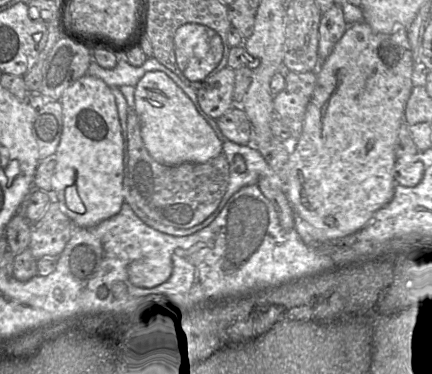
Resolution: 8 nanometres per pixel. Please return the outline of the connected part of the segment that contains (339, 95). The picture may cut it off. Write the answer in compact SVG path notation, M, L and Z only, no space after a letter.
M365 21L347 24L342 38L336 43L331 54L317 68L316 85L306 108L301 136L297 142L291 143L287 163L287 179L283 183L283 190L288 196L295 215L310 224L317 231L319 239L339 239L362 230L372 221L375 214L392 200L394 188L397 184L394 180L395 141L400 126L405 122L405 107L413 88L413 70L414 61L407 29L401 29L390 34L377 33Z

